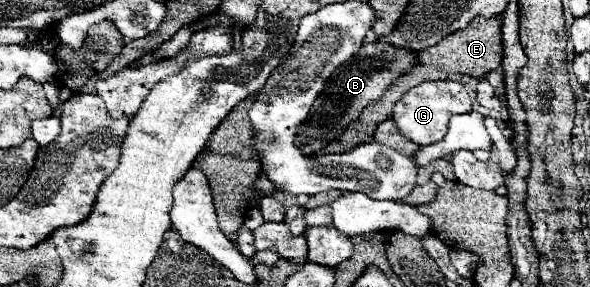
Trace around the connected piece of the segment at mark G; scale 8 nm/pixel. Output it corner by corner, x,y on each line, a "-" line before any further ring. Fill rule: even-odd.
425,81
413,89
409,89
393,107
393,121
407,139
417,145
431,145
445,137
447,123
455,113
471,113
473,103
463,83
459,81

